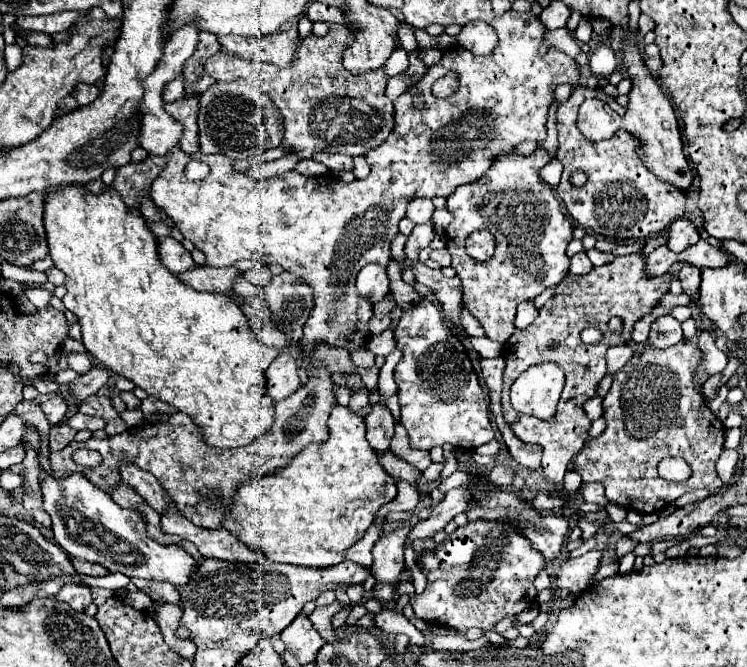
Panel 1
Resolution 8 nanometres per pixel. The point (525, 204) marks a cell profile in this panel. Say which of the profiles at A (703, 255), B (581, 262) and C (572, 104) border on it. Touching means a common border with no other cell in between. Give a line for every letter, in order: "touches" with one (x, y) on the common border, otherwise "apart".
A: apart
B: touches (569, 264)
C: touches (563, 209)

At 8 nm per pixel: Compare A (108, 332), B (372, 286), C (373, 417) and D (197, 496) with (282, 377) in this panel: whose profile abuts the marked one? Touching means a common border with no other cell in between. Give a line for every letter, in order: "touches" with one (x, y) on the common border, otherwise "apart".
A: touches (265, 378)
B: apart
C: apart
D: touches (288, 396)

